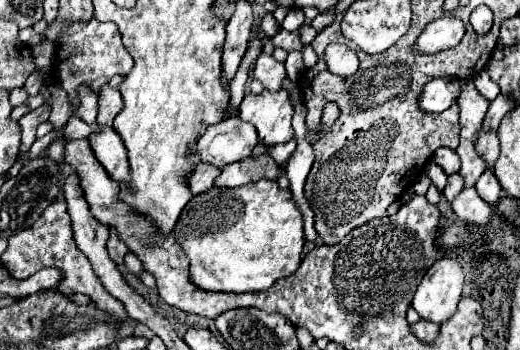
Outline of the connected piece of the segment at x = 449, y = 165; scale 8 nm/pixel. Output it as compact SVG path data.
M439 148L439 150L435 152L433 160L445 170L447 176L459 172L459 168L461 168L461 160L459 160L457 152L455 152L455 150L449 150L449 148Z

